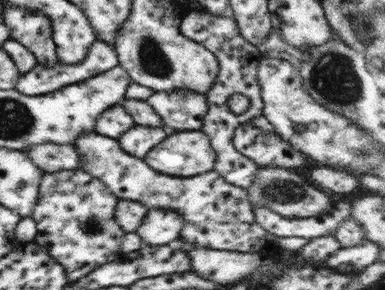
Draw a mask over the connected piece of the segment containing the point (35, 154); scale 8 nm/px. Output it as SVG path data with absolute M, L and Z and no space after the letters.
M42 144L29 147L23 151L25 154L30 155L30 159L34 161L34 164L46 173L58 172L60 169L76 170L80 169L80 166L82 166L82 155L80 155L80 152L74 145Z

